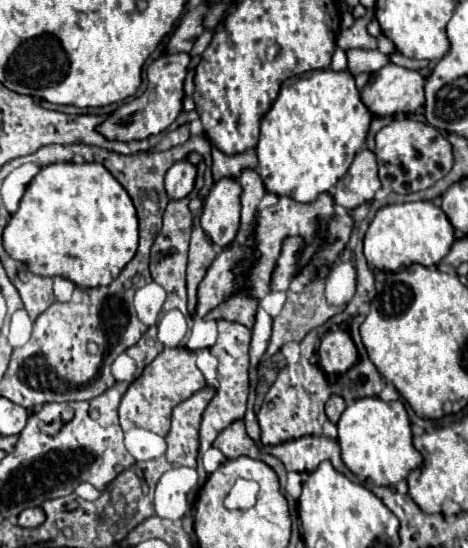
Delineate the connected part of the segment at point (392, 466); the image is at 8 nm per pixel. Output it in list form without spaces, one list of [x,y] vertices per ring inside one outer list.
[[[379,397],[357,399],[353,405],[345,409],[341,419],[337,421],[339,437],[337,443],[341,447],[341,457],[353,475],[361,479],[371,479],[375,485],[395,485],[407,475],[421,467],[423,457],[415,451],[411,443],[411,423],[407,411],[401,401],[381,401]]]

